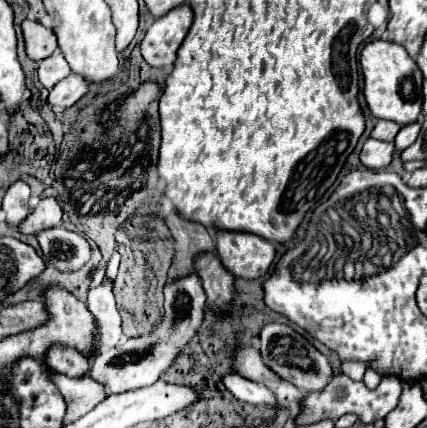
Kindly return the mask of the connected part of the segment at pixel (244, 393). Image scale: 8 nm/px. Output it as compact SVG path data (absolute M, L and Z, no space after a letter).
M224 374L220 380L226 386L226 390L232 392L242 402L248 402L248 404L266 404L266 406L278 408L276 396L264 384L246 380L246 378L238 376L238 374Z

